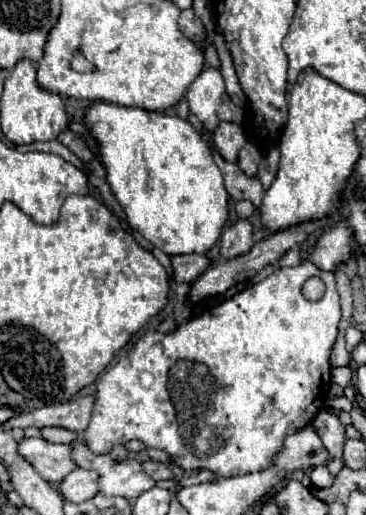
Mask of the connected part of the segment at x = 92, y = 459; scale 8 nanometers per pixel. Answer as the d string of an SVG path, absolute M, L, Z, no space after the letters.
M79 439L73 445L73 461L83 469L93 469L101 475L99 489L103 495L121 495L135 499L155 485L139 461L127 459L125 463L113 463L109 455L93 455Z

